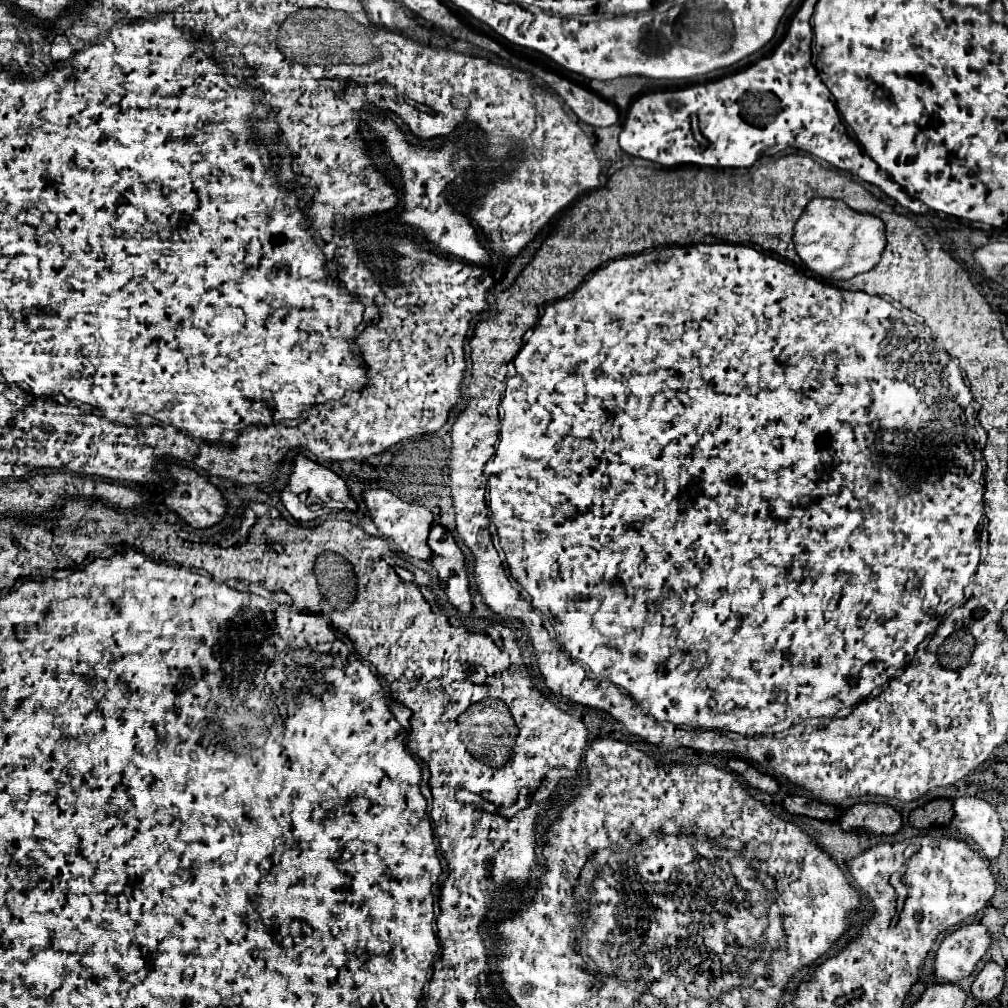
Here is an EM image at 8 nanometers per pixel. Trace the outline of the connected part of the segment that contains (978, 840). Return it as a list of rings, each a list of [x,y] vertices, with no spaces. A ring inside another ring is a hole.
[[[958,797],[952,807],[952,825],[964,835],[964,839],[972,841],[988,859],[998,857],[1004,841],[1004,829],[1000,827],[994,807],[978,797]]]

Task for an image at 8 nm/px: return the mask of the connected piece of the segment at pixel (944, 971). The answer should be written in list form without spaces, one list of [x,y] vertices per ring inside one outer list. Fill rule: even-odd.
[[[980,923],[964,925],[948,933],[936,951],[934,975],[950,983],[958,983],[968,977],[984,957],[990,941],[990,931]]]

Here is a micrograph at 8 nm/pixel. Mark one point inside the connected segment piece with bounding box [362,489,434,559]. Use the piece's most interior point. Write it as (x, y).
(407, 525)

